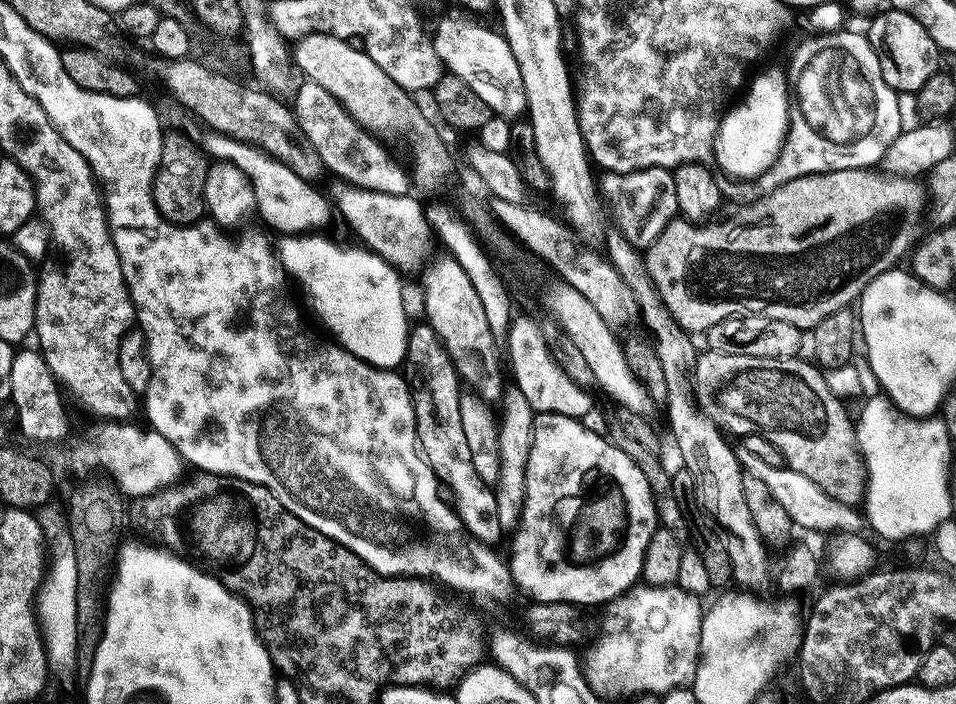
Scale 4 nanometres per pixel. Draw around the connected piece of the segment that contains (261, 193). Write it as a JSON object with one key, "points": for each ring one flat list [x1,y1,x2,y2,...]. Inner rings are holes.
{"points":[[230,139,228,144,220,142,220,148,210,148,211,153,221,161,228,162,230,157,236,156,232,164,244,170,249,183,255,192,255,209,261,218,270,227,280,232,279,235,305,235,324,230,331,218,334,210,330,208,327,198,316,188,311,181,299,178,294,170,288,166,283,166,272,156,260,152,248,144,239,140]]}

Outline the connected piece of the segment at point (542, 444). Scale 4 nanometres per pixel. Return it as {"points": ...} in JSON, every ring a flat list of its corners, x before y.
{"points":[[537,412,532,417,532,445,530,446,529,460,525,466,525,494,521,506,518,525,511,533,512,557,507,557,506,563,512,572,512,581,515,587,538,604,597,604,603,606,608,601,628,591,641,579,640,571,644,561,645,548,649,545,650,538,656,533,658,527,656,504,653,500,650,486,638,466,627,457,622,450,618,450,611,441,599,432,591,432,575,416,563,416,562,414,550,414,549,412]]}

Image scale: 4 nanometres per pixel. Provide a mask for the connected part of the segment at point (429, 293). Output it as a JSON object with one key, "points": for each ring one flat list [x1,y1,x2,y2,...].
{"points":[[444,256,440,264,432,267,429,265,423,271,423,276,424,310,430,320,429,327,448,352,456,373,484,400,499,401,502,396,502,387,500,388,502,358,496,354,498,346,490,332,486,313,466,272,453,257]]}

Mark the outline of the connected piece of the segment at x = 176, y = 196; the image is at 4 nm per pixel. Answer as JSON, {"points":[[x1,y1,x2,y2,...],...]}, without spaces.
{"points":[[169,131,164,137,164,149,160,155,160,165,152,183,152,197,156,208,171,224,187,226,199,224,205,219,204,187,208,173,209,157,200,153,200,148,188,136]]}

